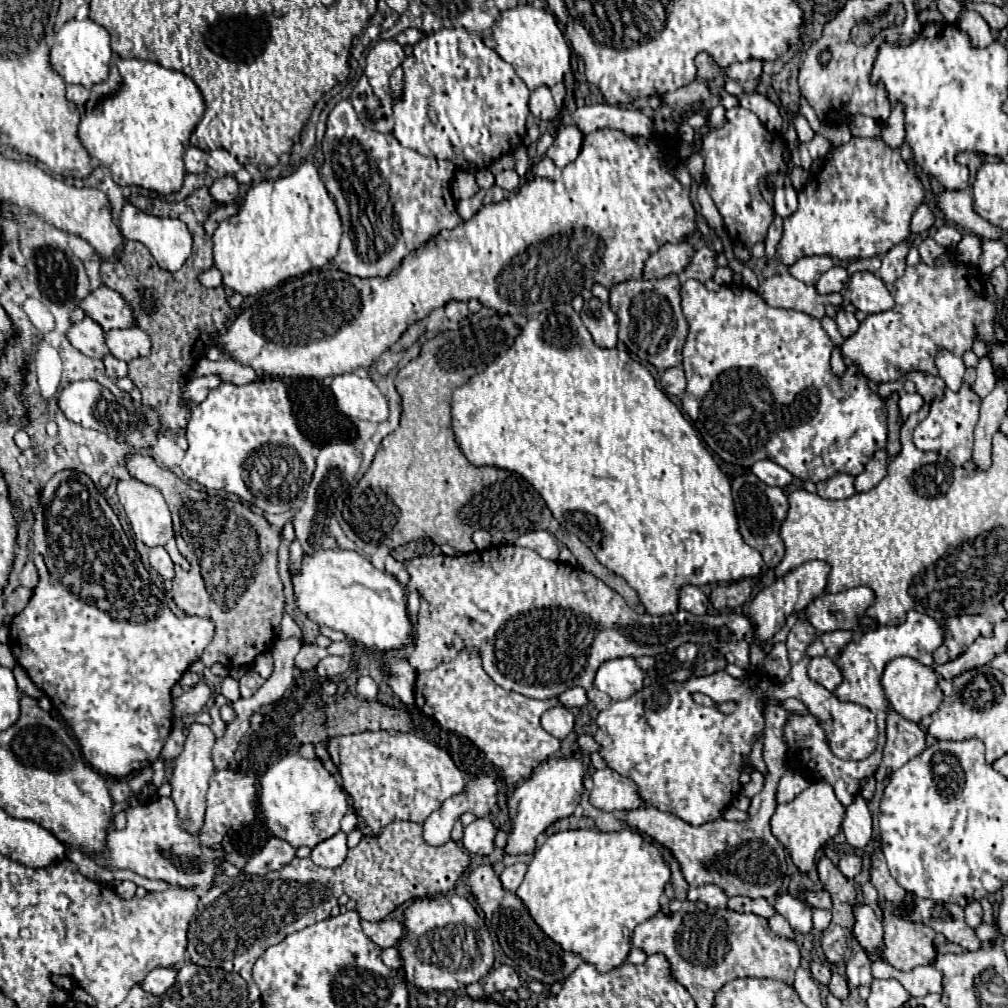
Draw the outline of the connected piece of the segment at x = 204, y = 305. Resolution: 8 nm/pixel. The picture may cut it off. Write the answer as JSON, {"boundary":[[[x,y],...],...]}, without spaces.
{"boundary":[[[206,186],[194,190],[182,202],[156,202],[140,194],[128,196],[128,202],[156,216],[168,216],[182,220],[192,238],[192,254],[184,268],[170,274],[162,270],[150,252],[138,242],[126,242],[116,260],[102,260],[100,278],[102,284],[116,290],[130,306],[134,324],[150,336],[152,348],[146,358],[134,358],[128,362],[128,378],[142,392],[142,404],[158,412],[158,420],[166,430],[180,432],[188,424],[188,408],[180,404],[180,390],[186,384],[194,364],[202,358],[202,352],[210,346],[210,336],[226,328],[232,308],[226,302],[224,288],[204,288],[198,280],[200,272],[212,268],[212,238],[206,236],[202,224],[210,214],[212,196]]]}

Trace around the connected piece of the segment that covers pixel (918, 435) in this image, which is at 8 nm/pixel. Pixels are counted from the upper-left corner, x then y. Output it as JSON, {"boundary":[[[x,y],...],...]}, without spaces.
{"boundary":[[[962,384],[958,392],[952,392],[950,388],[944,388],[944,394],[940,400],[932,400],[930,414],[926,420],[922,420],[914,430],[914,444],[920,450],[936,452],[946,456],[954,466],[962,466],[970,460],[972,452],[972,440],[974,440],[974,426],[978,422],[978,408],[980,408],[980,396],[974,392],[970,384]]]}

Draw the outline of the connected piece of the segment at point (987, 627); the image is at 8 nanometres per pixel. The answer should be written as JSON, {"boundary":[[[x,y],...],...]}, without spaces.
{"boundary":[[[962,614],[940,620],[944,630],[944,642],[934,650],[934,664],[944,664],[946,660],[954,660],[960,656],[976,638],[992,636],[992,622],[984,614]]]}

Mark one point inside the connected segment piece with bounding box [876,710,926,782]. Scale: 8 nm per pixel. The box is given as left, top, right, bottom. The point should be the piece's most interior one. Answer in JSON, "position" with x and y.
{"position":[904,740]}

